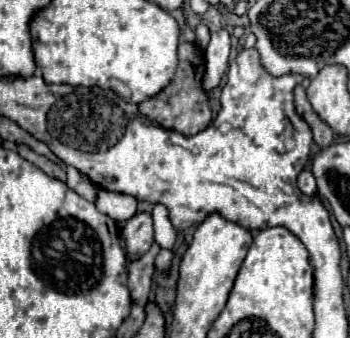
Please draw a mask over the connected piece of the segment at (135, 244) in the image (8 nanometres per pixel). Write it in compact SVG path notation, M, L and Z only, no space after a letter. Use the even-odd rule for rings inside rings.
M135 213L121 223L121 237L127 243L129 259L137 259L153 245L153 217L151 213Z

